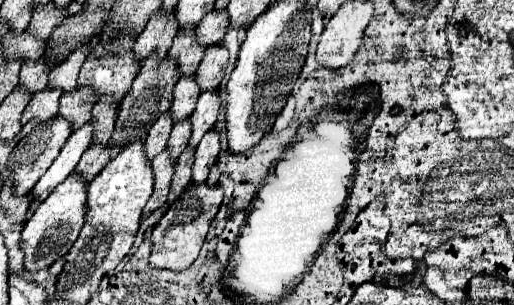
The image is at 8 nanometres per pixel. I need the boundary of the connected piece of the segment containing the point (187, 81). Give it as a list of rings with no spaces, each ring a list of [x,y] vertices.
[[[195,73],[181,77],[179,83],[175,85],[175,99],[171,103],[171,113],[173,113],[173,121],[183,121],[191,115],[191,111],[195,109],[195,103],[201,95],[201,87],[195,81]]]

